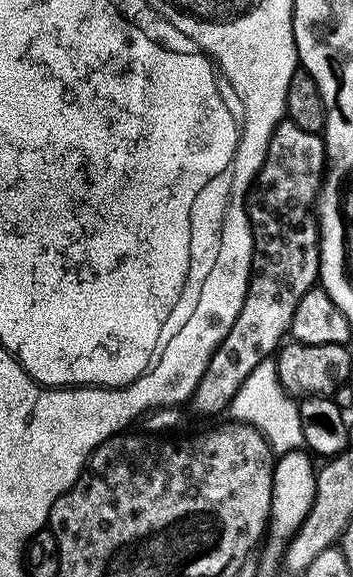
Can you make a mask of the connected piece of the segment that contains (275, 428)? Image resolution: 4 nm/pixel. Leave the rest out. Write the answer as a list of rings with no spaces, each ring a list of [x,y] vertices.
[[[267,361],[254,370],[252,377],[244,381],[240,393],[236,393],[232,415],[237,422],[246,423],[260,432],[270,442],[271,452],[281,457],[306,447],[298,409],[299,404],[287,394],[278,379],[277,362]]]

